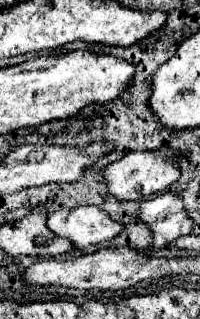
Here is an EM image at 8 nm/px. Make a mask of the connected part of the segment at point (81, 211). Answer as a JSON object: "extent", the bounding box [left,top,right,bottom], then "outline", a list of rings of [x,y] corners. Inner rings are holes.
{"extent":[48,206,124,250],"outline":[[[80,206],[50,214],[48,228],[58,236],[72,240],[74,246],[82,250],[116,238],[124,230],[124,224],[112,220],[110,214],[98,206]]]}

